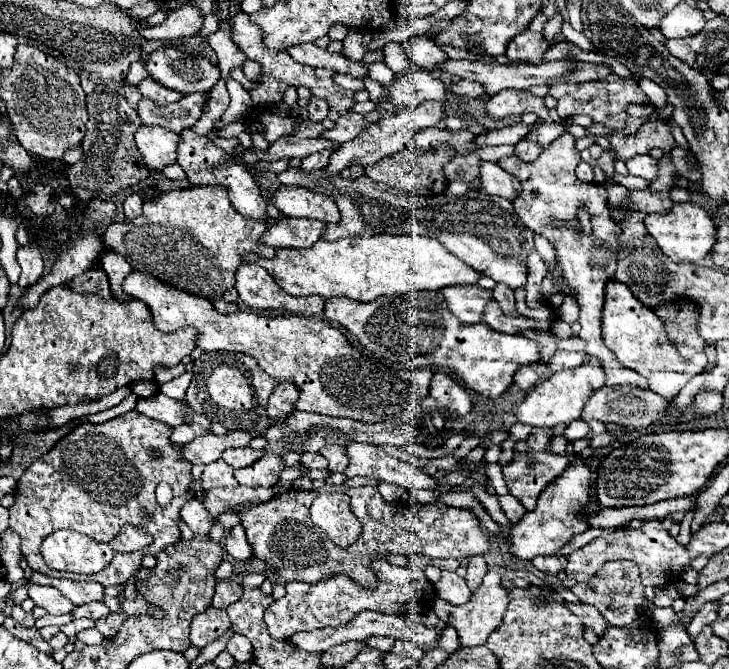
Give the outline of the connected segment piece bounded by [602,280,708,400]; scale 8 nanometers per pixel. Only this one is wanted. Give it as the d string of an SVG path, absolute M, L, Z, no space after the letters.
M608 280L606 298L602 310L602 340L606 348L610 348L622 366L636 370L650 382L650 390L672 400L692 376L704 370L708 360L704 352L700 352L690 360L680 360L672 340L664 332L664 322L644 306L624 282Z

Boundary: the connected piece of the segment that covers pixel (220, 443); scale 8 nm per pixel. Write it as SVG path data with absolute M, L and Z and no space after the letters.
M232 430L222 436L208 432L206 436L200 436L200 438L192 440L190 444L186 444L184 458L190 460L192 464L210 464L210 462L218 460L224 450L236 448L236 446L246 446L252 438L256 438L256 436L250 432L242 432L242 430Z

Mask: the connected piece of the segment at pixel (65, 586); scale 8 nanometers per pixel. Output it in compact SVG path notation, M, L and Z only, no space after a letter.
M34 572L32 574L32 582L42 584L42 586L54 586L56 590L60 590L66 598L70 598L76 606L80 604L88 604L92 600L104 600L104 586L96 584L96 582L74 582L74 580L58 580L58 578L50 578L46 574Z

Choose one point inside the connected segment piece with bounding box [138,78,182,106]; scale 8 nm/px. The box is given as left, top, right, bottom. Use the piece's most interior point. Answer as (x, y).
(148, 88)

